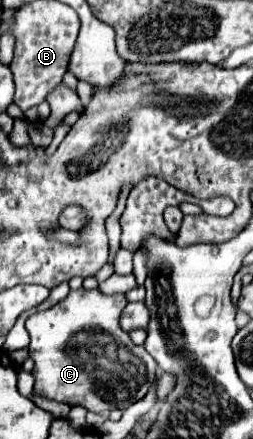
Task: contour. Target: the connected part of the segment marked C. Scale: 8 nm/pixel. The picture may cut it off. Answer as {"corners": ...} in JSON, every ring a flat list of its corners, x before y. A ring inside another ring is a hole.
{"corners":[[97,287,95,289,75,289,71,291,61,303,53,305,51,309,47,311,39,311,35,315,31,315,27,319,27,331,31,335,31,343,29,343,29,357,35,361,35,369,33,369,33,377,35,377,35,391,39,395,45,395,49,399,55,399,55,401,61,401,61,403,67,403,67,405,81,405,85,407,87,411,93,411,93,413,109,413,113,409,125,409,129,407,131,403,143,399,149,391,149,387,153,385,155,381,155,369,157,369,157,363,153,361,153,357,143,349,143,347,137,347,133,345,133,341,129,339,129,333,121,329,119,325,119,319,121,319,121,313,127,305,127,297,125,295,105,295,101,293],[107,341,113,341,115,345,119,345,123,351,127,351,129,355,135,355,137,359,141,359,145,365,147,365,147,375,139,375,139,369,135,369,135,361,125,361,121,363,121,355,117,353,117,365,123,369,105,369,109,365,109,357,107,351,103,349,107,345]]}

